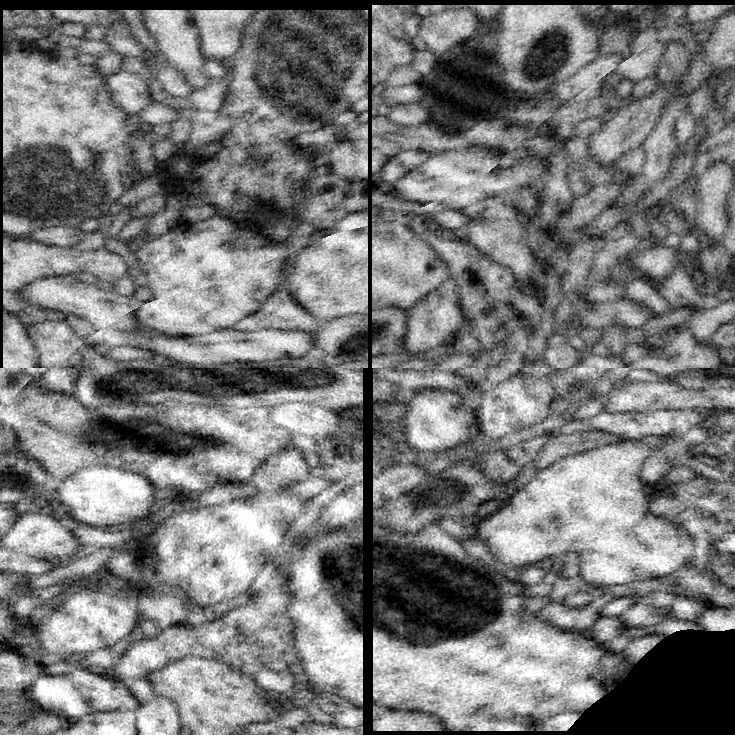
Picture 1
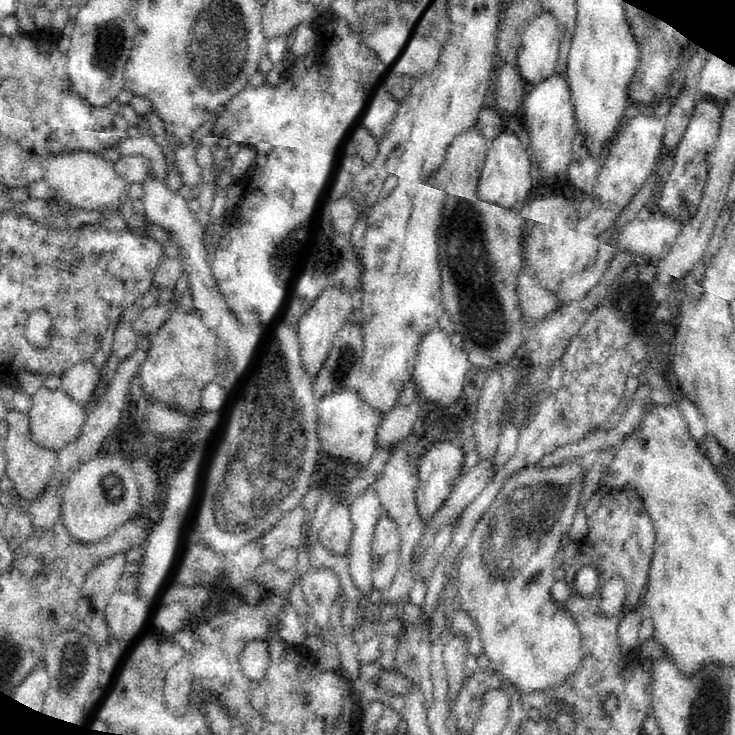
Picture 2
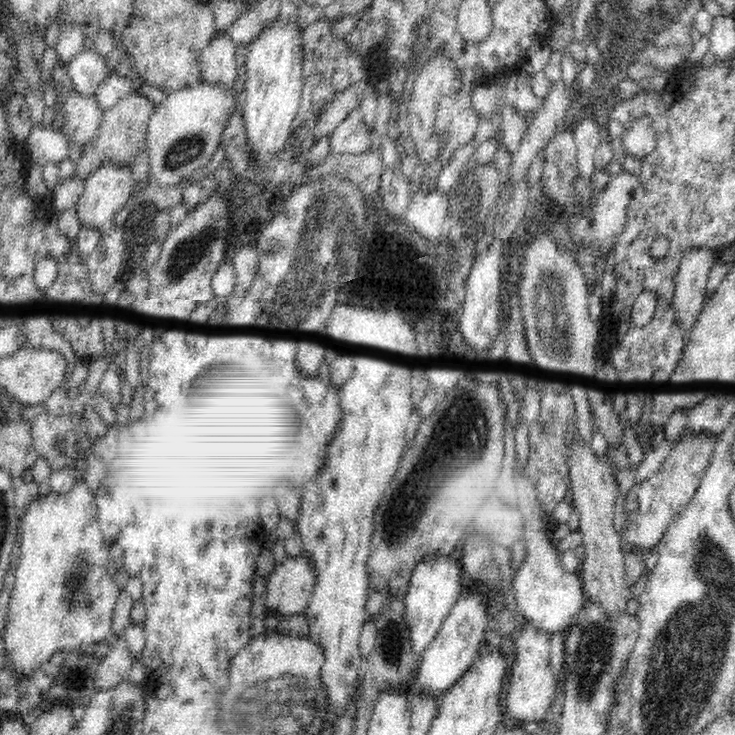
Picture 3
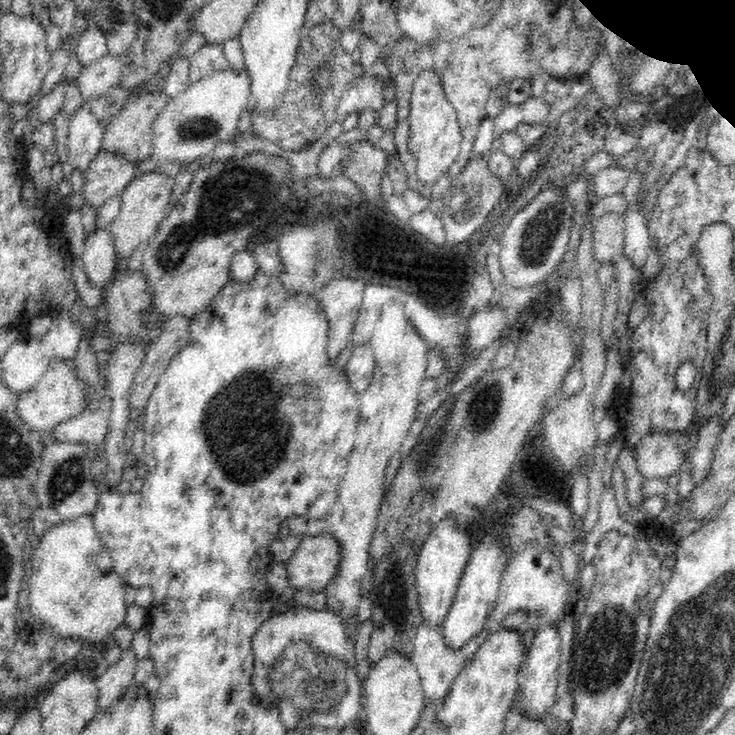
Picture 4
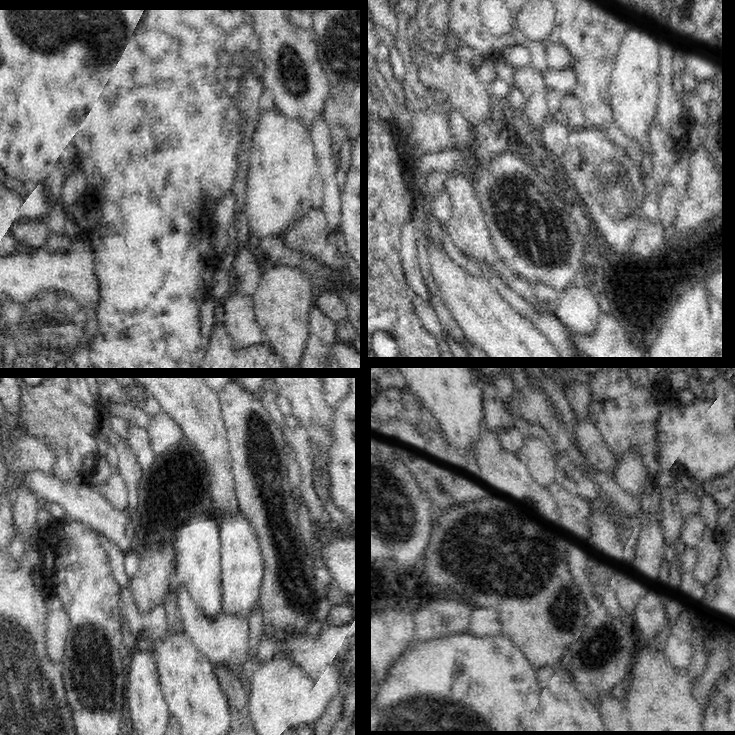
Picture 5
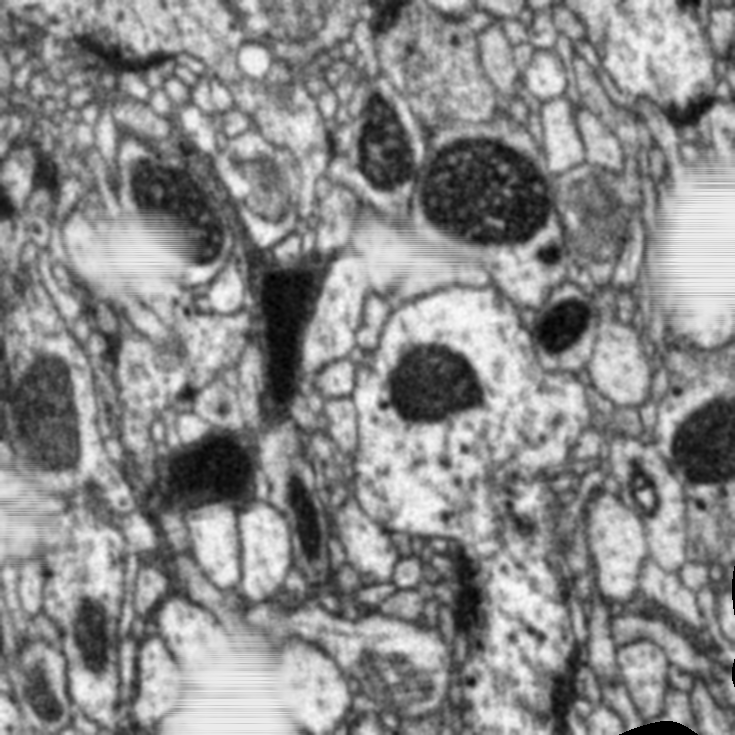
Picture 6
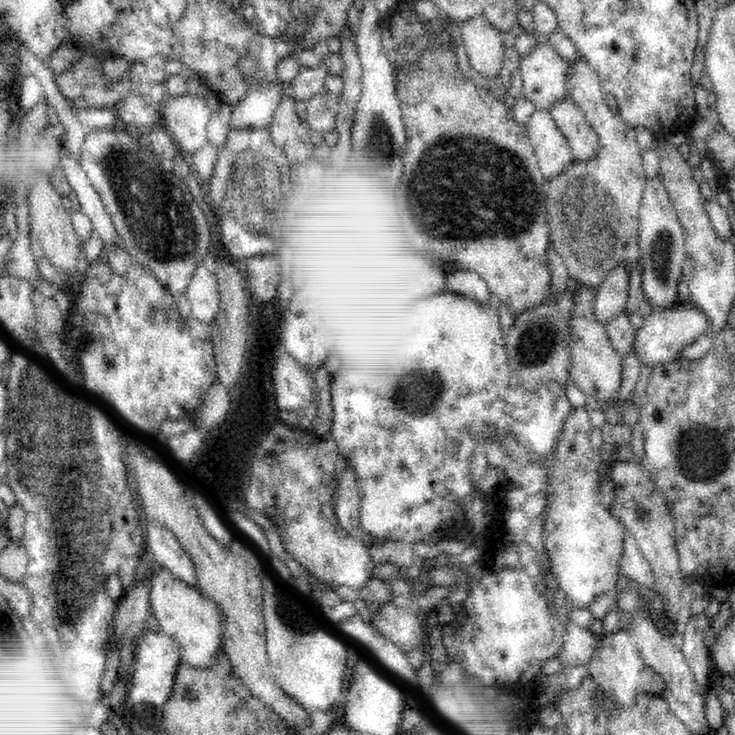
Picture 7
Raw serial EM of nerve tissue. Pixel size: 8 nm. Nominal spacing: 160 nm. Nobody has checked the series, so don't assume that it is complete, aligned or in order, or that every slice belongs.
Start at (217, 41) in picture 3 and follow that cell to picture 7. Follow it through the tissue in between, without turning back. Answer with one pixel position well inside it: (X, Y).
(544, 73)

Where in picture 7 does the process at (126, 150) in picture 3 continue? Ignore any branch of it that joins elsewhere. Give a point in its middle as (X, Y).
(553, 151)

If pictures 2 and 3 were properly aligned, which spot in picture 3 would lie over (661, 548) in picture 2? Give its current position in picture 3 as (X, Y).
(678, 363)

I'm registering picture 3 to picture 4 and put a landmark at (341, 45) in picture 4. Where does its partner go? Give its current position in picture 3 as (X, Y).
(355, 19)

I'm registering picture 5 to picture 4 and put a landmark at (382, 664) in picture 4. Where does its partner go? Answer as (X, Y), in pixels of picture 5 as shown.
(304, 677)

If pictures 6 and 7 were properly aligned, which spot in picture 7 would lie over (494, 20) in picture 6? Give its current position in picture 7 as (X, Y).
(490, 24)

